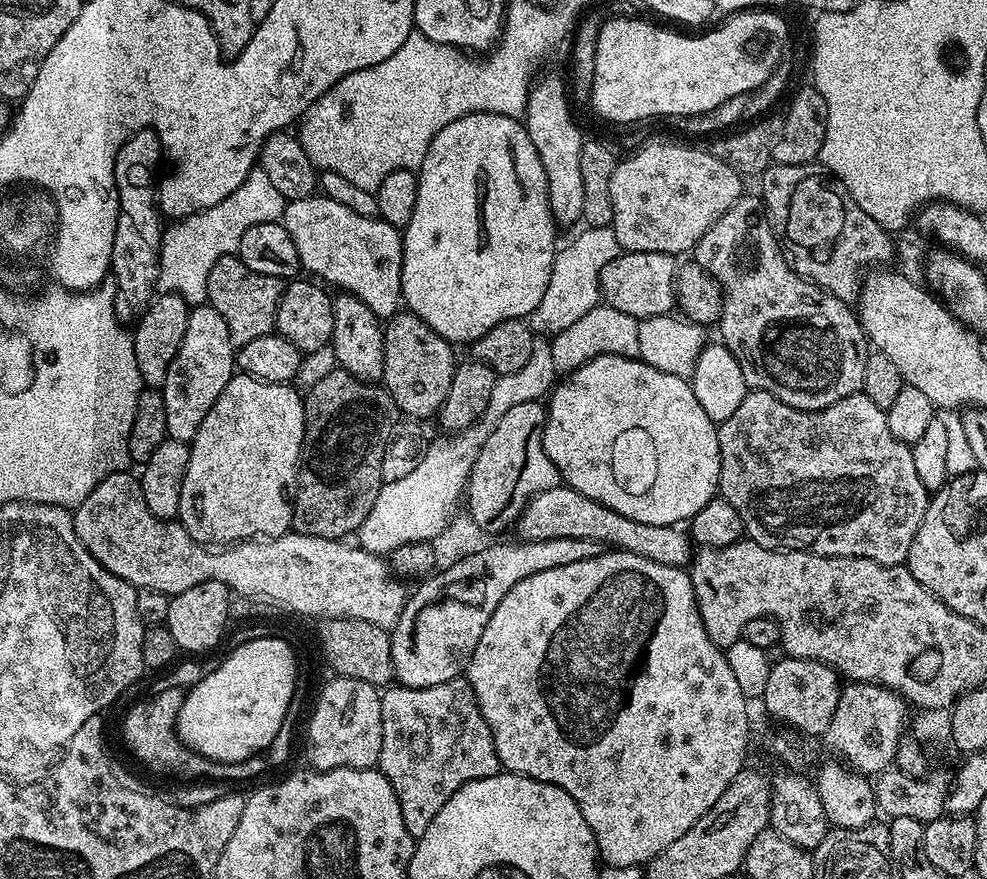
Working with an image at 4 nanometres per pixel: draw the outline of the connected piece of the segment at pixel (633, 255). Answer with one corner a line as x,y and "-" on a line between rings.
621,251
606,266
600,275
600,294
605,305
634,319
655,320
669,315
676,303
677,257
661,252
626,252

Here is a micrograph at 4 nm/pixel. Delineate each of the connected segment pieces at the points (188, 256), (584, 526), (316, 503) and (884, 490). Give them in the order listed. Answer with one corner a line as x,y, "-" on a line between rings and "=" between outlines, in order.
257,166
252,169
246,182
242,182
242,186
238,186
230,198
222,198
218,206
173,221
170,227
167,225
161,235
157,289
179,294
190,306
205,303
214,263
218,262
218,258
239,253
242,234
246,234
250,226
258,226
258,222
283,221
285,203
286,199
270,182
269,175
=
557,486
532,497
514,525
520,531
519,539
545,540
546,538
590,538
600,540
616,550
627,550
659,564
679,568
689,563
694,544
689,533
680,526
650,526
634,522
582,494
577,488
=
339,366
326,374
322,382
307,389
304,396
304,450
300,472
296,476
296,498
292,501
292,528
295,531
303,536
327,540
343,540
346,534
359,533
384,483
382,458
399,420
402,420
402,413
383,386
354,378
=
749,390
746,398
742,398
742,406
738,406
738,410
730,414
730,418
719,421
718,446
720,447
718,492
726,502
730,502
730,506
734,506
734,510
738,510
744,523
747,539
767,548
793,552
816,552
820,556
864,556
879,564
903,565
907,561
910,542
914,542
914,534
918,534
918,526
922,526
922,518
928,509
930,493
922,484
922,478
918,476
911,447
903,444
898,438
894,438
894,434
890,434
887,411
874,406
874,402
870,402
870,398
866,398
863,391
834,402
834,406
826,406
817,412
807,412
798,410
794,406
786,406
786,402
774,398
774,394
769,392

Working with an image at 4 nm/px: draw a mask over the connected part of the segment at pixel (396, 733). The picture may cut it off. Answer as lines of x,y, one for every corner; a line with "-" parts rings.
466,678
425,688
388,686
380,692
380,705
382,750
378,771
388,779
398,798
398,806
402,806
402,822
406,830
410,830
413,838
418,838
426,834
426,826
430,826
430,822
434,822
434,814
438,814
438,810
442,810
442,806
450,802
454,790
466,786
466,782
490,778
501,771
498,750
494,748
490,726
486,726
486,718
482,718
478,698

